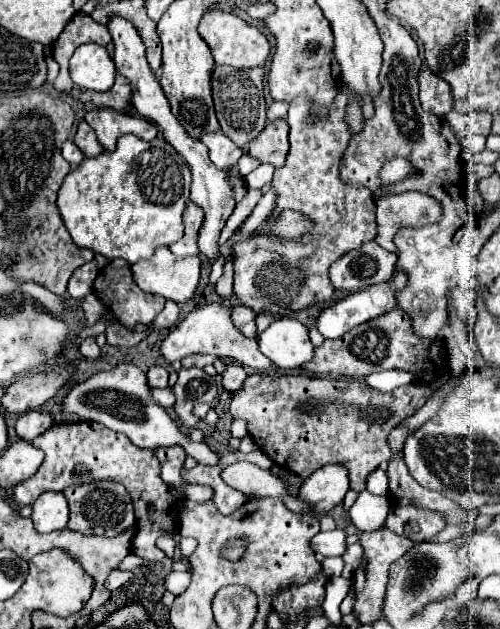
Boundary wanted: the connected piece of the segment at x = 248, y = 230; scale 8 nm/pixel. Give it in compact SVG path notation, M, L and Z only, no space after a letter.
M269 190L255 206L248 218L243 222L242 226L236 230L227 242L222 245L219 250L224 256L224 263L229 260L231 246L234 242L241 240L242 238L248 238L252 234L258 231L264 223L268 213L272 211L276 202L276 193Z

